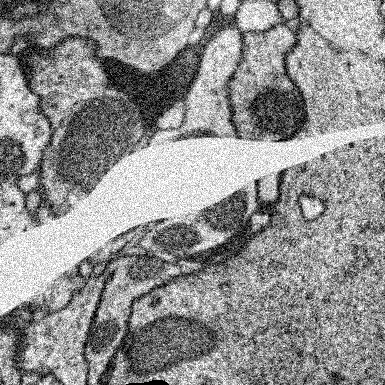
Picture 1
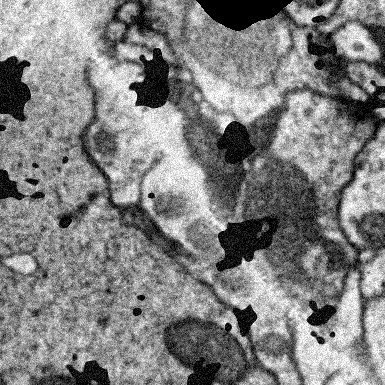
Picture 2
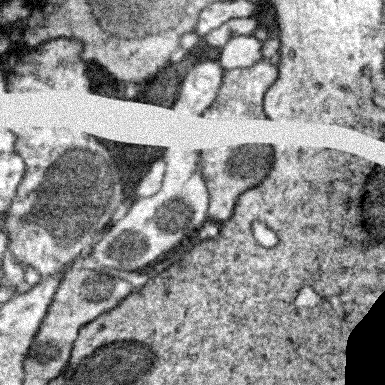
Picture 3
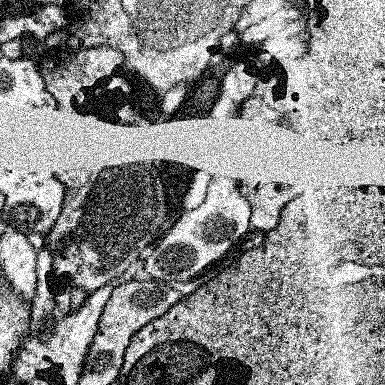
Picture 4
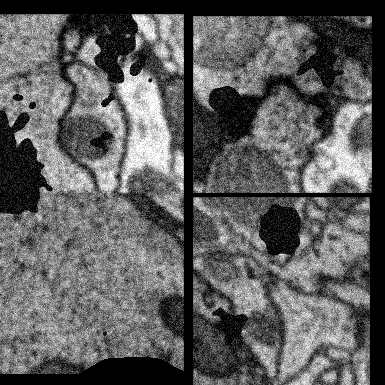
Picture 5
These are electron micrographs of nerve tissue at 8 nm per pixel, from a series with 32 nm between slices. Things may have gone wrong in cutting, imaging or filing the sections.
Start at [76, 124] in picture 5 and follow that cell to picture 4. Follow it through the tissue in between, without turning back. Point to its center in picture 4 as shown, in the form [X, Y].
[277, 118]

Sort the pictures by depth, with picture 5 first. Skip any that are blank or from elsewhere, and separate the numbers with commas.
5, 1, 3, 4, 2

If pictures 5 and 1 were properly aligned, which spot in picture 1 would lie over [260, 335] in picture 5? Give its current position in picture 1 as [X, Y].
[102, 341]

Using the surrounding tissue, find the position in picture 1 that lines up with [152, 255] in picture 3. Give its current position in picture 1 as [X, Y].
[206, 247]

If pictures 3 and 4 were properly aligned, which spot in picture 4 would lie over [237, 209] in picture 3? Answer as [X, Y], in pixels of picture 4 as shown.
[282, 218]

